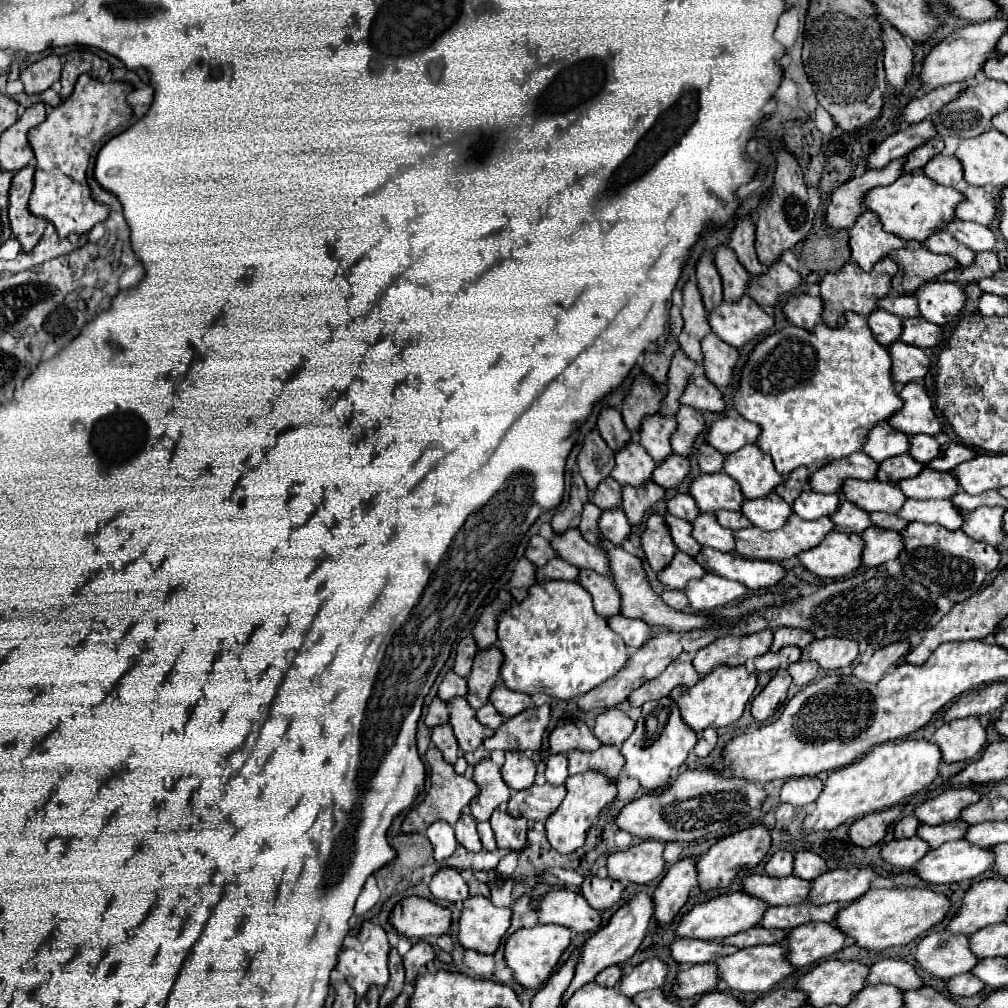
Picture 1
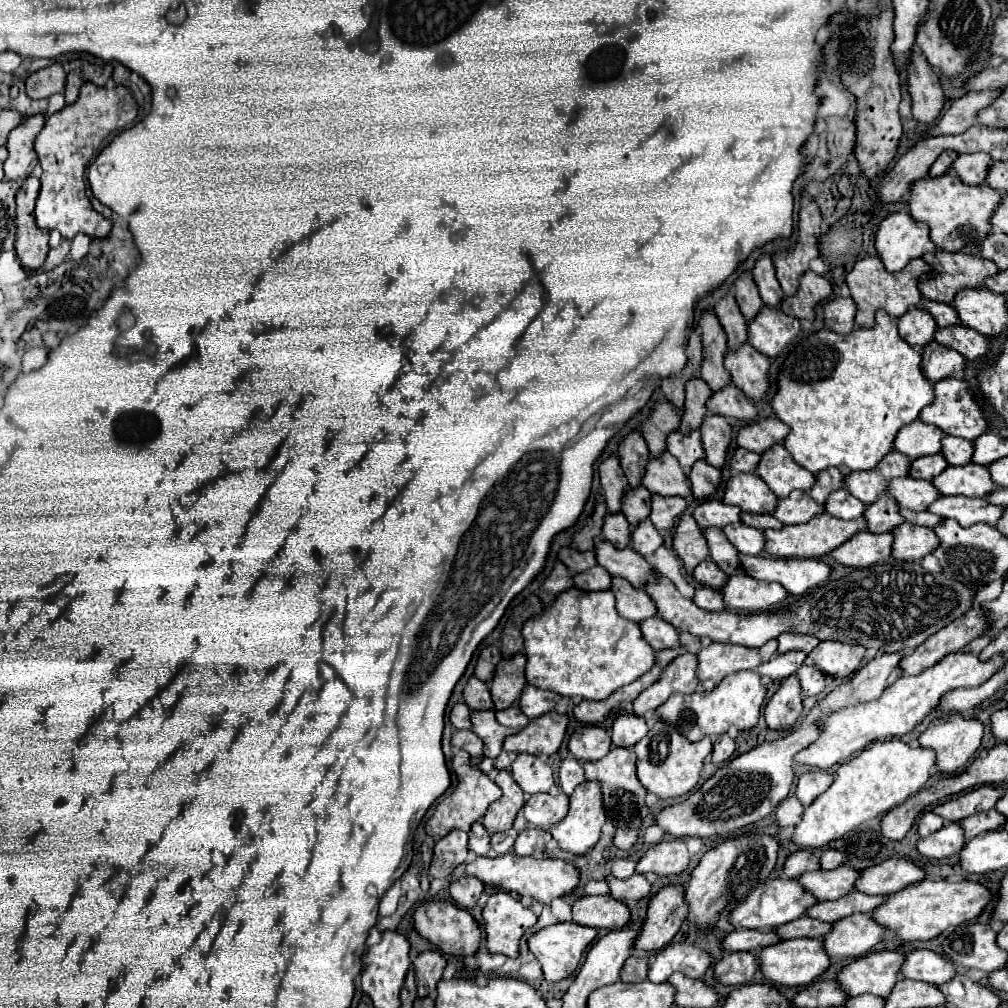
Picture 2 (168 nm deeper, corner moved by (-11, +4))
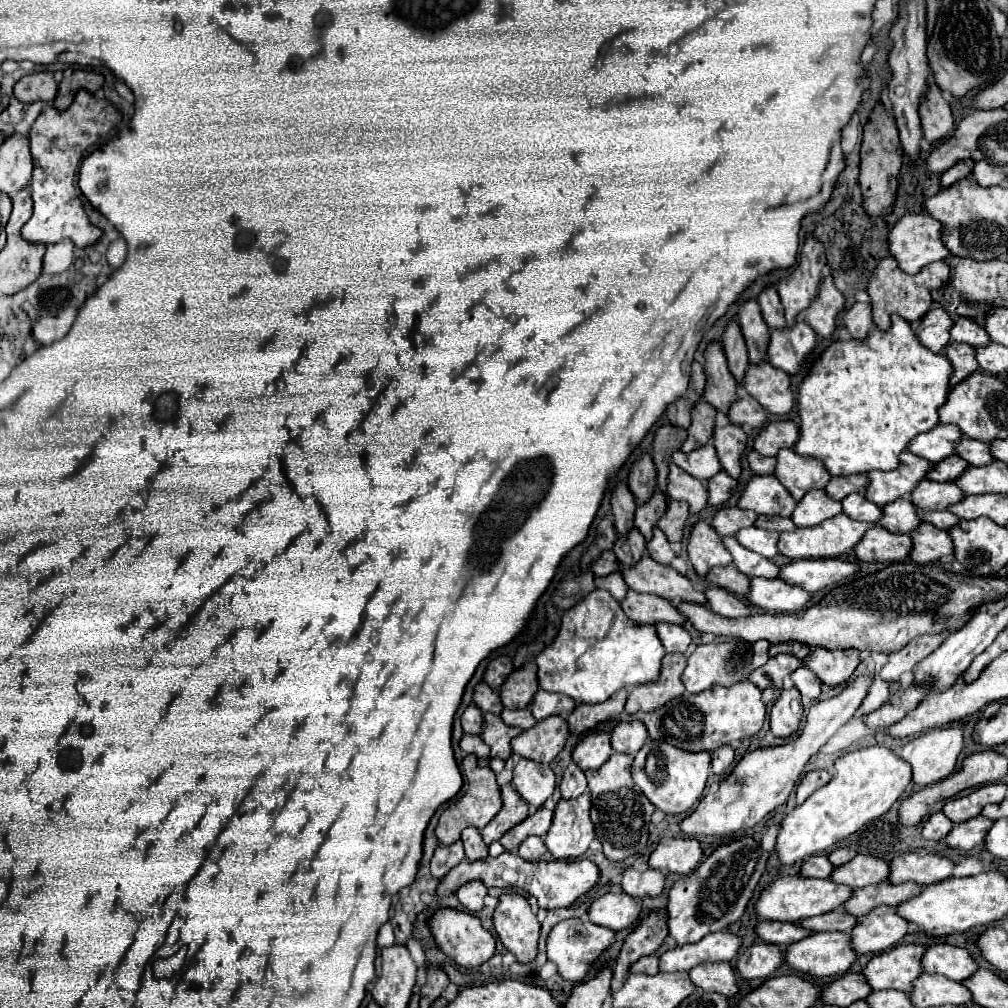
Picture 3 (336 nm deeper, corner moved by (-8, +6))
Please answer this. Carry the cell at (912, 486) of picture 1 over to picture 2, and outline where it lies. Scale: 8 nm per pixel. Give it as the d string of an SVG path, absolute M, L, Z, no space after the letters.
M964 464L964 466L948 466L938 478L930 480L934 486L948 486L942 496L962 494L968 498L984 498L992 488L992 480L986 466L980 464Z

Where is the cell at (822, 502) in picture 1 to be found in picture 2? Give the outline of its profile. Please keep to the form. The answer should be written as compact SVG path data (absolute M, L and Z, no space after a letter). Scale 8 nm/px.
M836 490L832 492L826 502L824 502L824 510L830 514L830 516L836 516L836 518L844 518L844 520L852 520L852 518L860 518L862 512L864 512L864 502L856 500L850 492L846 490Z

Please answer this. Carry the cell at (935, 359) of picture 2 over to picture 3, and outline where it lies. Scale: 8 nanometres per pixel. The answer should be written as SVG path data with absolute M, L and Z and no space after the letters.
M951 342L949 348L945 348L945 356L953 362L955 374L951 378L953 386L963 382L969 374L973 374L979 368L979 362L975 358L975 348L961 342Z

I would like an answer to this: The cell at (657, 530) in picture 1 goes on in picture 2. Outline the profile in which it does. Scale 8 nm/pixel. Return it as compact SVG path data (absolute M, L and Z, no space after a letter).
M684 514L676 526L674 538L672 538L672 548L678 554L678 558L684 562L684 568L688 574L708 558L708 546L702 536L702 530L698 528L696 520L692 516Z

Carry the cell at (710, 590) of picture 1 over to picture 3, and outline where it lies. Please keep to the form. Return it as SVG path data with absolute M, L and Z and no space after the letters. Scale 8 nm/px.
M753 578L751 580L753 590L749 592L749 602L753 606L765 608L767 612L799 612L803 610L809 600L811 594L805 592L799 586L787 584L785 580L769 580L769 578Z

